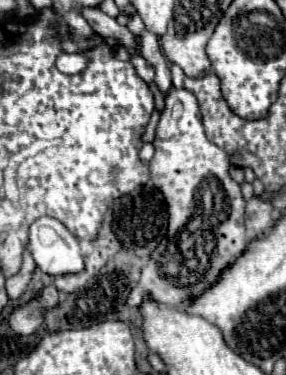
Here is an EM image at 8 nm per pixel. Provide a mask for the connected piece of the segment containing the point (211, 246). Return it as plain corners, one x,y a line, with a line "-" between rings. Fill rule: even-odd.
175,87
167,93
165,111
161,113
153,147
155,147
155,155
149,163
149,173
151,173
151,181
165,195
165,201
169,205
167,245
163,245
163,249
157,251
151,257
151,261
145,265
139,285
125,299
127,307
137,307
143,301
143,295
147,293
155,301
161,301
163,305
189,305
191,299
195,299
199,293
215,285
223,269
233,265
243,255
249,243
245,225
243,225
245,201
241,195
241,187
229,175
227,153
205,137
205,129
199,117
199,105
193,93
185,89
175,89

